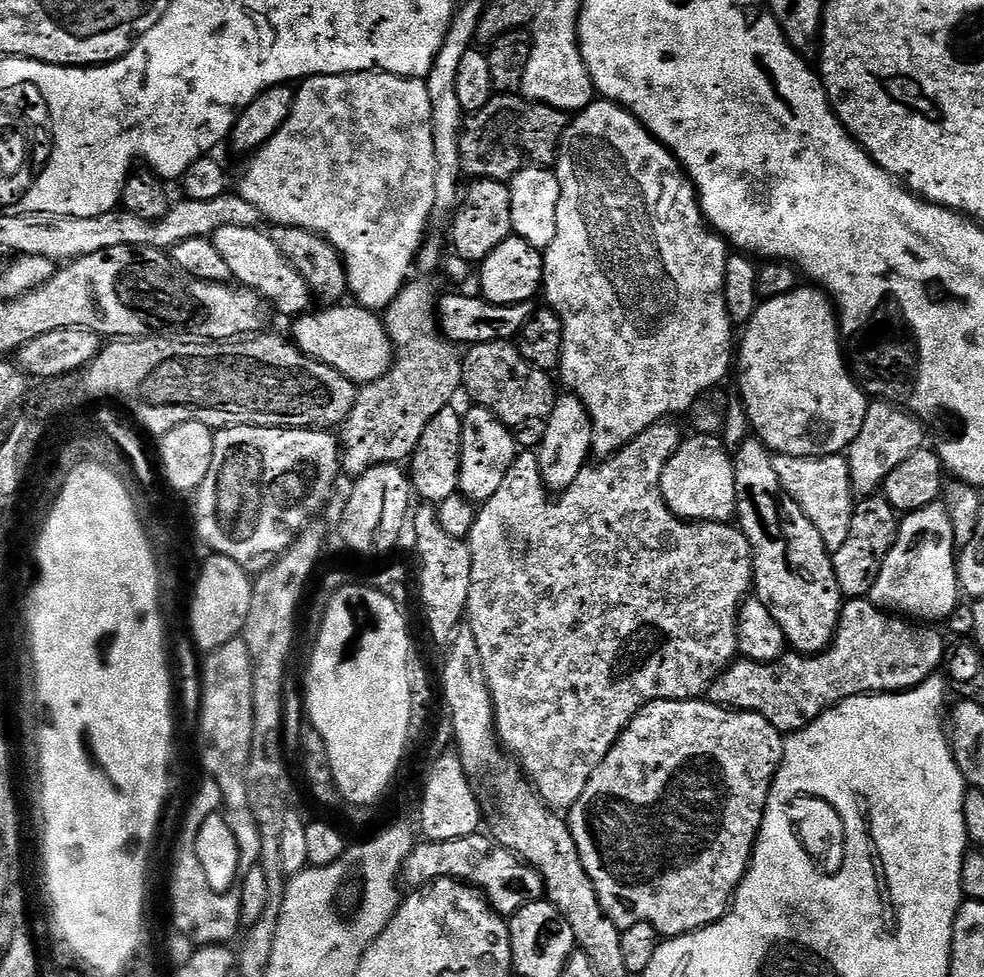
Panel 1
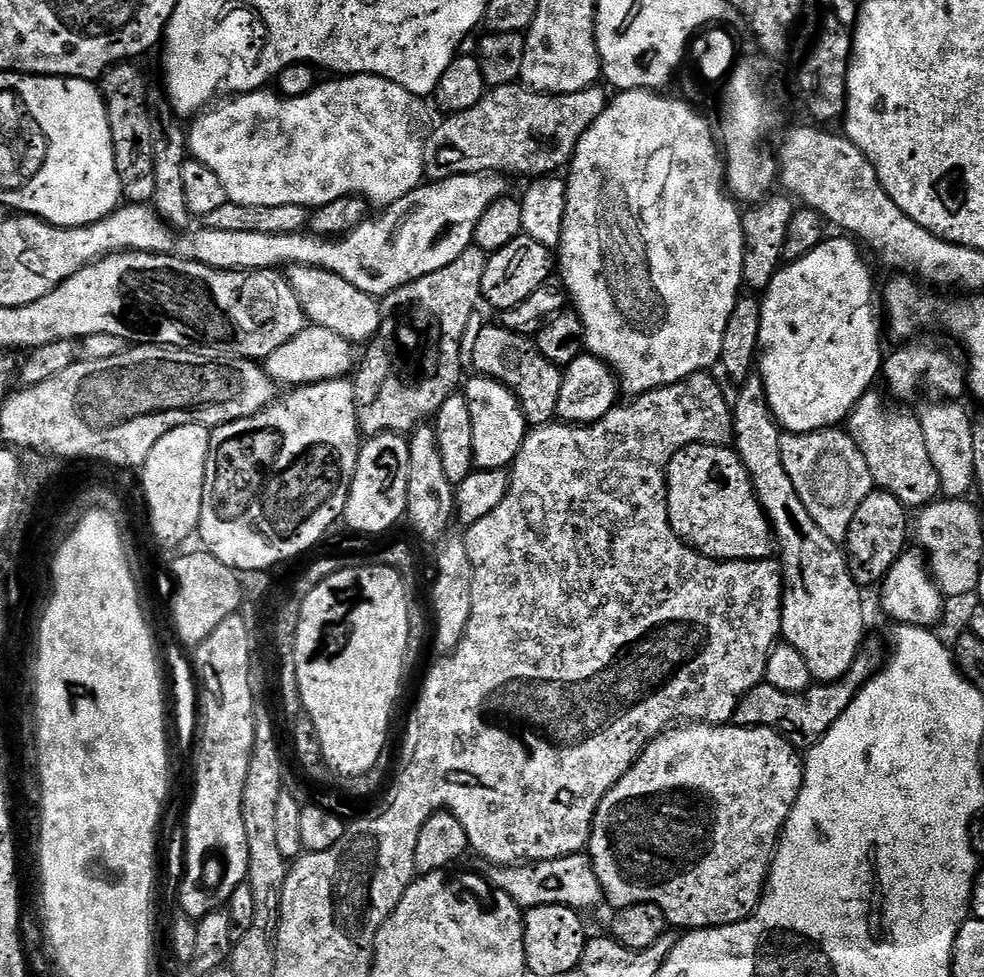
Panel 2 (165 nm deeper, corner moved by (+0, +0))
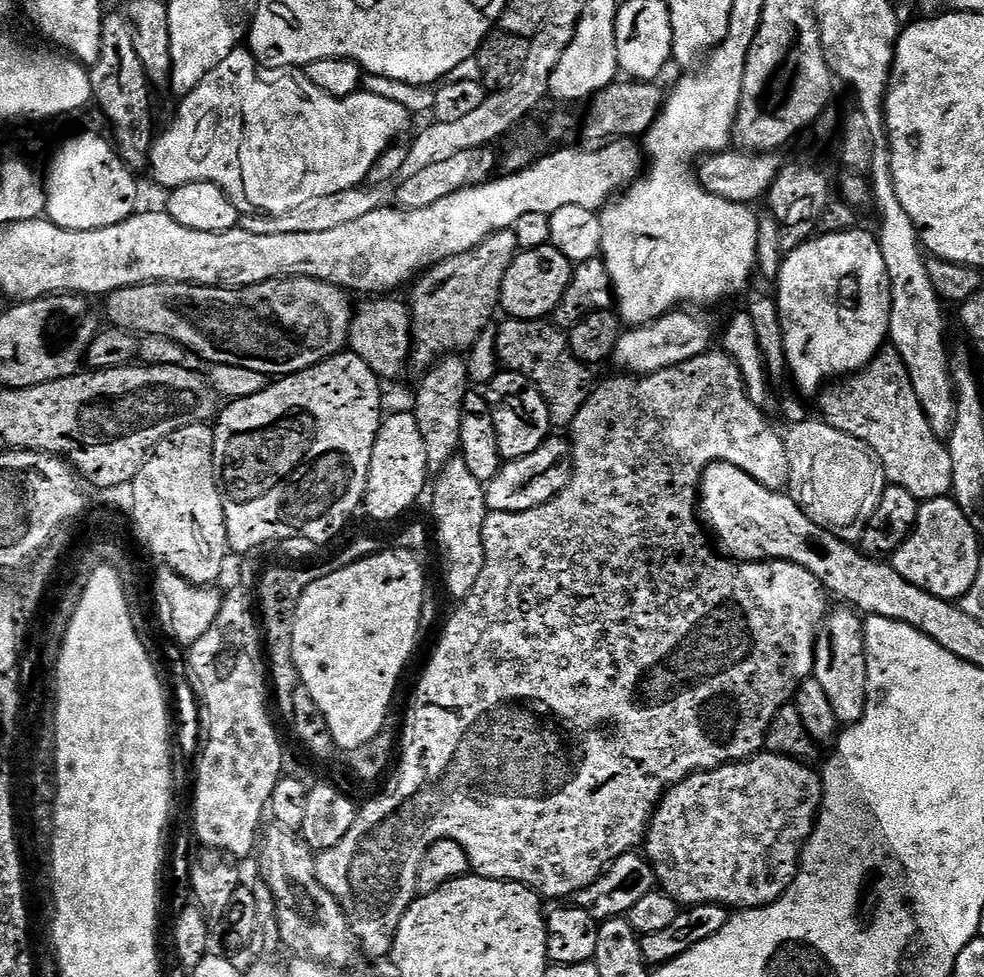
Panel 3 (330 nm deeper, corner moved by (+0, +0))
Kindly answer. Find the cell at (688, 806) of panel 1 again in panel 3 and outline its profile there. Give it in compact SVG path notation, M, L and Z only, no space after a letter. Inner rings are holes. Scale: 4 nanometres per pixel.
M761 750L746 760L736 761L735 764L722 764L717 768L706 768L702 772L693 772L691 776L671 785L655 805L654 815L650 820L650 838L652 834L652 848L656 851L653 856L650 856L650 864L654 869L659 891L664 892L680 906L722 904L729 910L743 910L745 908L762 908L765 904L774 903L788 887L794 875L801 847L812 831L814 817L819 807L822 780L817 773L815 776L806 765L808 764L799 759ZM667 844L668 852L660 852Z

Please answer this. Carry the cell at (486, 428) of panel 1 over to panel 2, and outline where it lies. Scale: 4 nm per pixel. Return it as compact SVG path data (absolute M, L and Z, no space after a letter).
M473 375L473 380L463 385L462 394L468 399L472 437L474 438L474 464L477 469L507 469L520 453L524 437L530 425L518 398L502 382L491 380L488 376Z

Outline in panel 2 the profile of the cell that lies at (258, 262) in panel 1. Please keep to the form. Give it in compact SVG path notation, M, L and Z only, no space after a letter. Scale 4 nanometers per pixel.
M294 264L287 269L286 275L288 285L298 294L305 317L315 327L334 330L334 334L342 334L353 346L367 345L378 334L382 308L377 297L358 290L358 286L350 286L346 278L338 278L338 274L330 270L314 266Z

